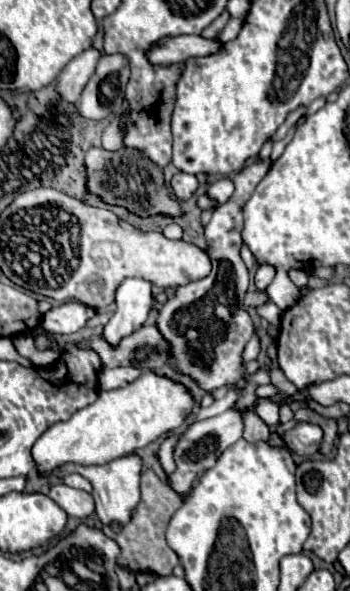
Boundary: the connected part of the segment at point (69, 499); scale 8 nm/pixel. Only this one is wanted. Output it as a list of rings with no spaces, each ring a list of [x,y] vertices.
[[[55,483],[55,485],[51,485],[49,497],[51,497],[67,515],[77,517],[77,519],[85,519],[85,517],[89,517],[89,515],[95,511],[95,503],[93,503],[91,493],[81,491],[81,489],[67,487],[65,483]]]

